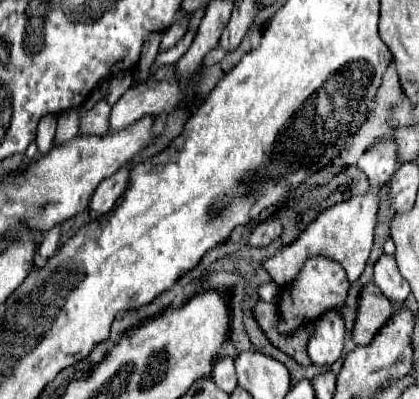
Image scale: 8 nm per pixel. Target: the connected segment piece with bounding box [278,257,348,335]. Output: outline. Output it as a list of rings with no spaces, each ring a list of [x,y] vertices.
[[[314,257],[308,259],[296,279],[294,285],[288,287],[288,293],[292,297],[292,309],[288,309],[288,301],[278,305],[280,311],[280,331],[284,335],[292,333],[296,327],[300,325],[308,325],[312,321],[316,321],[318,317],[322,317],[326,311],[340,307],[346,301],[346,291],[348,291],[348,277],[344,273],[344,269],[340,267],[340,263],[330,261],[326,257]]]

